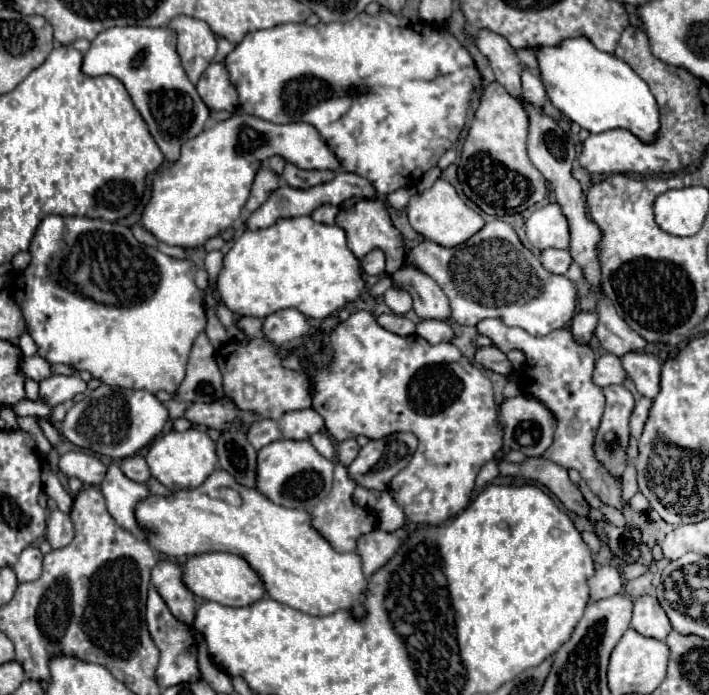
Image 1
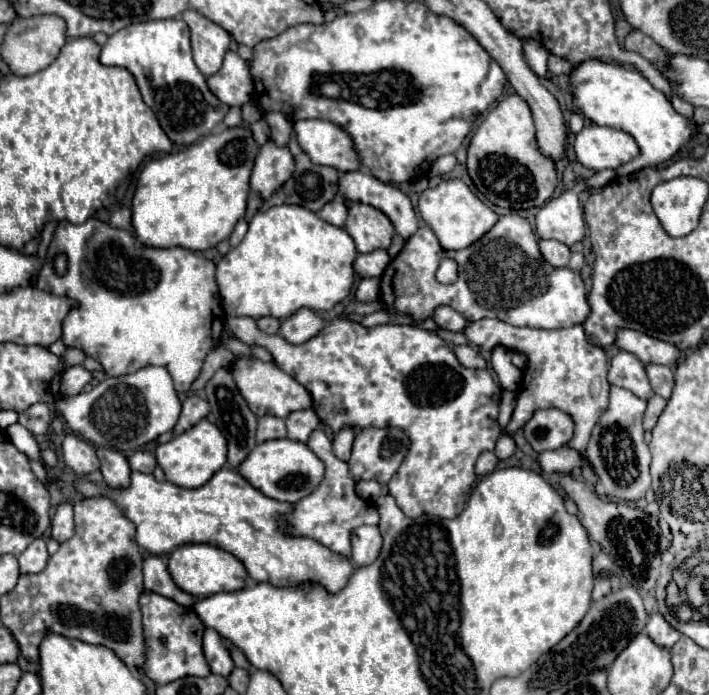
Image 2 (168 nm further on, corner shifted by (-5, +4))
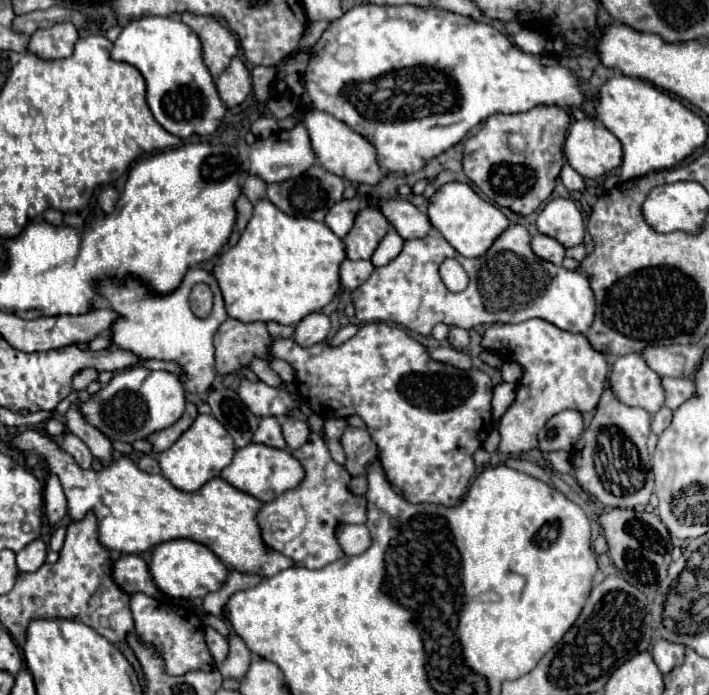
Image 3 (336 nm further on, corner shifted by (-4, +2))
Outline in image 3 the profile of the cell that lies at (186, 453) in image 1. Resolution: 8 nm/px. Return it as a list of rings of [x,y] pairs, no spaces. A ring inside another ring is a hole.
[[[200,414],[194,424],[164,452],[156,456],[162,474],[178,486],[178,490],[184,492],[194,492],[200,490],[210,478],[220,476],[220,472],[232,462],[234,456],[234,440],[230,434],[226,434],[226,428],[214,418],[214,416],[204,416]]]

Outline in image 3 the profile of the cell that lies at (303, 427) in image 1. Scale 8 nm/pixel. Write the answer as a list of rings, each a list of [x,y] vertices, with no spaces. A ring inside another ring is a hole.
[[[294,416],[280,418],[280,426],[282,426],[284,440],[286,440],[286,444],[288,444],[290,450],[300,448],[308,440],[308,436],[310,436],[308,424],[304,420],[300,420],[300,418],[294,418]]]

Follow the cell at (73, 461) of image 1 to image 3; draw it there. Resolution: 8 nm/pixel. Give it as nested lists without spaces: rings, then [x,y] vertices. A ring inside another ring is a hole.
[[[70,432],[64,434],[64,436],[62,436],[62,444],[60,444],[60,448],[62,448],[64,452],[68,452],[68,454],[78,462],[80,468],[88,470],[88,468],[92,466],[94,456],[90,454],[90,448],[88,448],[78,436],[74,436],[74,434],[70,434]]]

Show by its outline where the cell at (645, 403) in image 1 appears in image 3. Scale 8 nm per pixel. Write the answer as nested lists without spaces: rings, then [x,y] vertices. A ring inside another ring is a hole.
[[[662,406],[654,416],[652,416],[652,432],[654,434],[662,434],[662,430],[666,430],[666,426],[670,424],[672,418],[672,410],[668,406]]]

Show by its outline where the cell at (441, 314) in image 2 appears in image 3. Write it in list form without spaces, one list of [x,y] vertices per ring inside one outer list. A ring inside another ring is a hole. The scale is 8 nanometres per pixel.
[[[450,326],[448,342],[450,342],[456,350],[466,350],[466,346],[468,346],[468,342],[470,342],[470,334],[468,334],[468,330],[464,330],[464,328]]]

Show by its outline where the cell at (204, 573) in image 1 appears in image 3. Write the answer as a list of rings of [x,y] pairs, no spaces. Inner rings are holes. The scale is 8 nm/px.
[[[170,540],[158,544],[152,550],[150,572],[158,590],[172,598],[204,598],[210,592],[218,592],[230,574],[228,566],[210,548],[194,540]]]

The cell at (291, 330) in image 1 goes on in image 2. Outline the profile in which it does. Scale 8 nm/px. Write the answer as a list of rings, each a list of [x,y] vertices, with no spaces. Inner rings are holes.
[[[301,308],[299,312],[295,312],[293,316],[289,316],[281,322],[279,334],[291,344],[303,344],[303,342],[311,340],[313,336],[317,336],[321,332],[323,324],[325,322],[317,312],[313,312],[309,308]]]

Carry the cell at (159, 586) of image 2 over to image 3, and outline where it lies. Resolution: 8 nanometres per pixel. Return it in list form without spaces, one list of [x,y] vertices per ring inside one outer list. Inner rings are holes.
[[[128,554],[122,556],[120,560],[114,562],[112,568],[112,576],[116,580],[116,584],[126,590],[128,594],[136,594],[136,592],[144,592],[146,596],[152,596],[156,600],[164,600],[166,596],[156,588],[148,562],[142,556],[136,554]]]

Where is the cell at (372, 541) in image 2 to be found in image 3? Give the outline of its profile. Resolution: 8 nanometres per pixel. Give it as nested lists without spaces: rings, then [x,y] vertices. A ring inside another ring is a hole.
[[[344,524],[338,526],[336,530],[338,542],[342,546],[342,550],[346,552],[346,556],[358,556],[364,554],[370,548],[370,532],[364,524]]]

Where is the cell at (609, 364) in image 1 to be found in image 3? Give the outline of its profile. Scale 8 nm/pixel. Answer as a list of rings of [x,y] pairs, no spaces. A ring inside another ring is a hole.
[[[632,352],[620,356],[610,372],[610,388],[620,402],[628,406],[640,406],[654,414],[664,404],[660,376],[646,366],[640,354]]]

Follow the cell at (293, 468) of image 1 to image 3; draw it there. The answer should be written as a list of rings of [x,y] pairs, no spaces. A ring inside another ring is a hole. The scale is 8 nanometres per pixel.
[[[252,442],[250,446],[236,450],[232,464],[226,470],[222,470],[220,476],[226,482],[230,482],[234,488],[238,488],[238,490],[262,500],[262,502],[272,502],[274,498],[296,488],[304,480],[304,468],[294,458],[294,454],[290,450],[280,450],[280,448]]]

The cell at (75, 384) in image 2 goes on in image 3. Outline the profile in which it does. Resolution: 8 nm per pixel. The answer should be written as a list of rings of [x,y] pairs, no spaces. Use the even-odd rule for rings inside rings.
[[[86,368],[86,370],[80,370],[78,374],[74,374],[74,378],[72,378],[72,388],[74,390],[84,390],[90,382],[94,382],[98,378],[98,372],[96,370],[90,370],[90,368]]]

